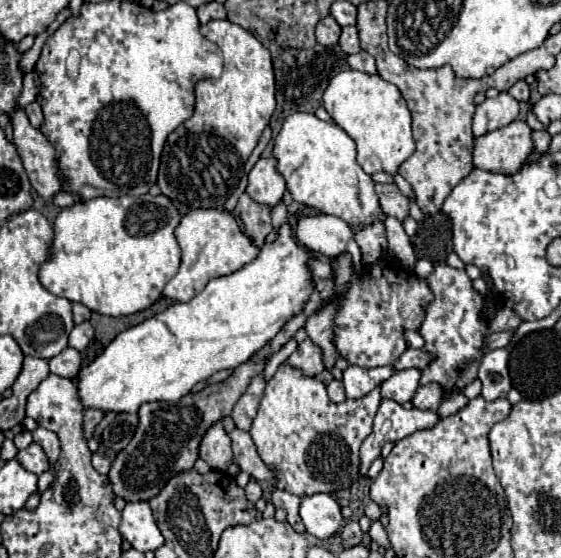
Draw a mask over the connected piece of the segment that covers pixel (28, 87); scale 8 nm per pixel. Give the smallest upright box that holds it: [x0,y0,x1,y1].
[19,70,40,106]

